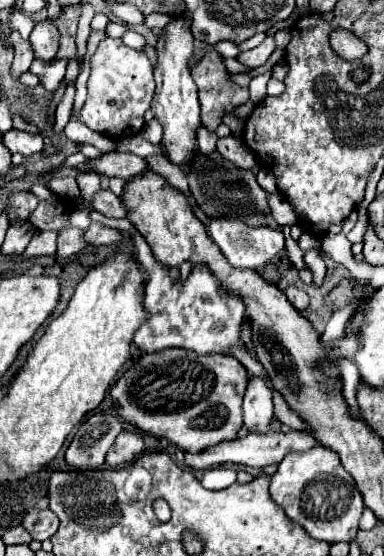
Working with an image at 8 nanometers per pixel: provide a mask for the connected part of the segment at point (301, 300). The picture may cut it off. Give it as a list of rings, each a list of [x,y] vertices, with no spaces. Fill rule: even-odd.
[[[289,284],[283,292],[285,292],[285,296],[289,298],[289,302],[291,302],[297,310],[305,310],[305,308],[307,308],[307,304],[309,304],[309,296],[307,296],[305,290],[297,288],[295,284]]]

